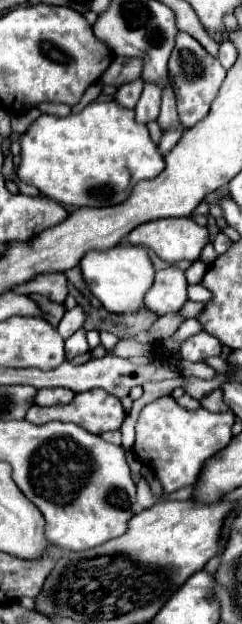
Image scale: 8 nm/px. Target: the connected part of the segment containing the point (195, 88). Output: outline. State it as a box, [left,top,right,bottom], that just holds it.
[168,33,226,129]

